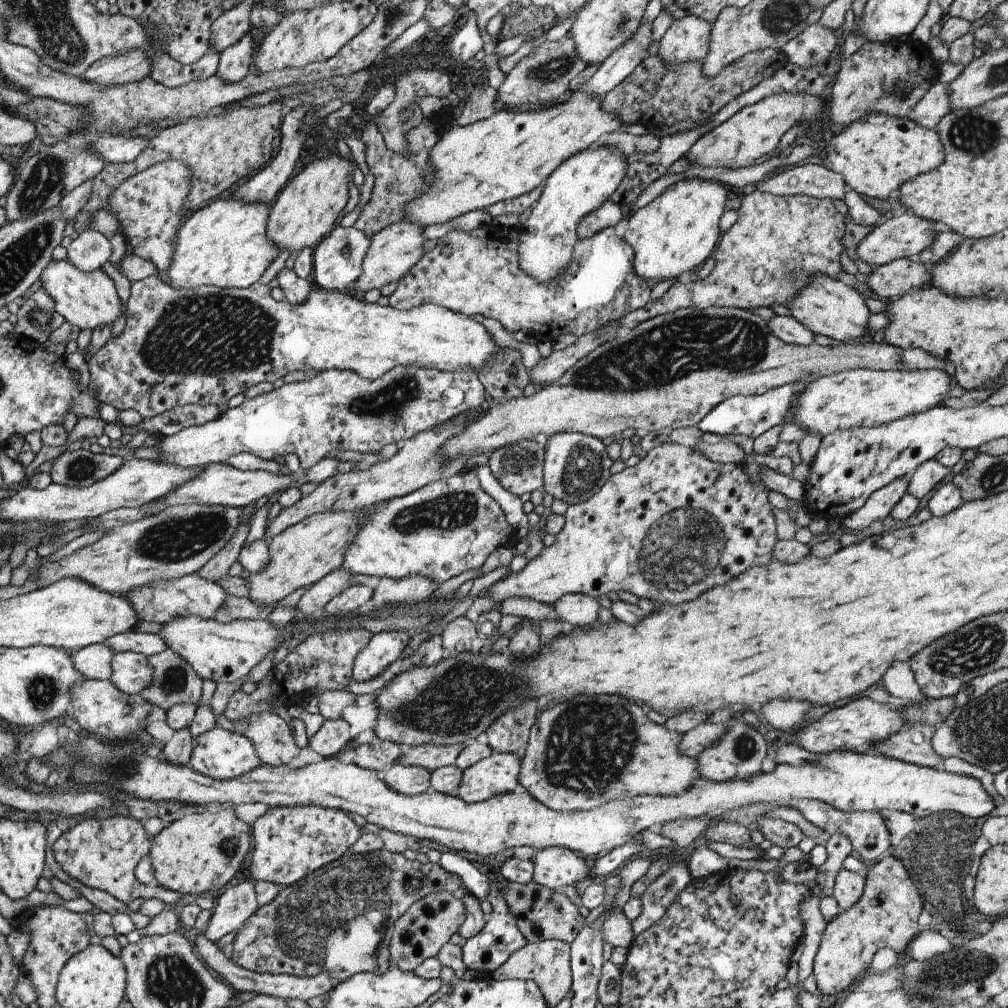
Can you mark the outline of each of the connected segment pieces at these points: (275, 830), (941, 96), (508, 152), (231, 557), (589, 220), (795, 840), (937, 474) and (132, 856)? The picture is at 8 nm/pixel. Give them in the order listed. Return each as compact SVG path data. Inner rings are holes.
M316 805L270 807L264 815L257 818L251 830L252 840L254 840L252 862L250 862L252 878L287 887L348 853L348 849L363 832L363 829L348 814L345 814L343 809L330 809Z
M934 82L922 100L913 108L910 119L932 130L951 110L947 84Z
M583 88L574 91L568 101L546 108L514 109L497 108L497 111L475 123L453 126L430 151L429 161L433 168L433 186L421 198L415 198L405 207L405 218L421 224L423 228L454 220L461 214L474 209L486 209L494 203L510 200L543 185L549 175L573 154L582 152L623 126L618 113L605 111L599 96L589 95Z
M242 521L228 539L228 542L221 548L206 564L199 570L198 574L203 579L217 582L224 575L228 575L228 569L237 561L239 550L242 548L250 532L250 523Z
M608 199L600 208L581 218L577 224L577 235L580 239L593 237L603 228L616 226L624 217L622 208Z
M762 817L756 822L758 823L757 830L762 832L764 838L780 848L798 849L798 844L805 838L798 825L782 819Z
M935 458L928 459L926 462L920 464L912 475L910 475L908 492L917 496L920 500L926 494L930 494L932 488L936 489L953 473L950 472L950 467L940 464Z
M108 813L91 815L68 829L53 844L53 854L62 870L86 887L109 892L114 898L130 904L136 898L160 899L175 908L181 894L164 887L143 885L135 875L141 858L148 855L152 841L144 831L144 823L128 815Z

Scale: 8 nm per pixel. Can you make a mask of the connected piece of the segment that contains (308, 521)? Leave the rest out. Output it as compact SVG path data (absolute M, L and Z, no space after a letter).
M363 510L335 513L318 513L309 516L294 526L289 526L285 531L277 534L273 539L267 541L269 548L268 564L258 572L250 573L245 580L247 586L247 598L256 607L265 609L276 605L280 600L284 600L286 595L292 594L298 588L316 584L328 573L334 572L342 567L346 549L351 546L351 542L357 533L357 528L363 526Z

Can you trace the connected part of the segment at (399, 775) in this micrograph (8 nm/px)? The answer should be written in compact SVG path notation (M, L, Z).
M394 765L386 769L383 781L396 792L414 796L430 790L431 772L412 765Z

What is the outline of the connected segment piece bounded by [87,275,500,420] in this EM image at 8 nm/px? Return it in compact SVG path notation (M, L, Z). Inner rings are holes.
M147 276L139 281L134 281L131 285L131 294L127 303L127 319L125 328L119 336L110 337L102 346L92 355L88 363L88 372L90 372L89 390L96 394L99 402L112 404L116 410L134 408L142 418L151 419L156 415L169 411L176 407L191 405L192 403L206 405L224 406L228 404L233 396L246 391L247 388L258 384L258 382L276 382L290 371L325 371L330 369L340 369L357 372L362 378L374 380L379 376L386 374L397 366L414 365L425 369L438 369L441 371L454 371L464 367L472 367L476 372L494 353L499 351L488 334L488 331L480 324L476 323L470 317L465 317L462 313L444 308L442 305L425 304L418 305L406 310L398 310L388 306L380 306L377 303L368 303L362 296L354 295L352 292L338 292L324 290L318 286L310 289L309 295L302 304L293 305L286 300L277 301L271 295L269 285L255 282L252 286L239 289L236 287L222 288L216 285L202 285L196 288L176 288L163 281L160 277Z

